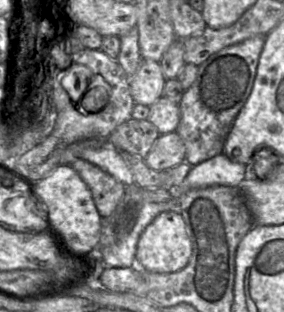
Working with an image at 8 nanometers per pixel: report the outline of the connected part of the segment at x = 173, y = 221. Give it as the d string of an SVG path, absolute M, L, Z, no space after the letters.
M178 211L159 214L141 234L136 249L136 264L145 271L175 273L187 266L192 244L182 215Z

